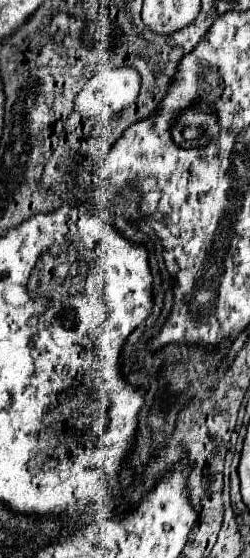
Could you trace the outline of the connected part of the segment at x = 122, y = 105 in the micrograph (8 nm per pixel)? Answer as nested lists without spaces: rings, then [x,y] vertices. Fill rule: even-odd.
[[[97,66],[97,71],[91,74],[91,80],[77,94],[75,110],[81,114],[81,118],[121,112],[137,100],[139,86],[140,76],[129,66]]]

